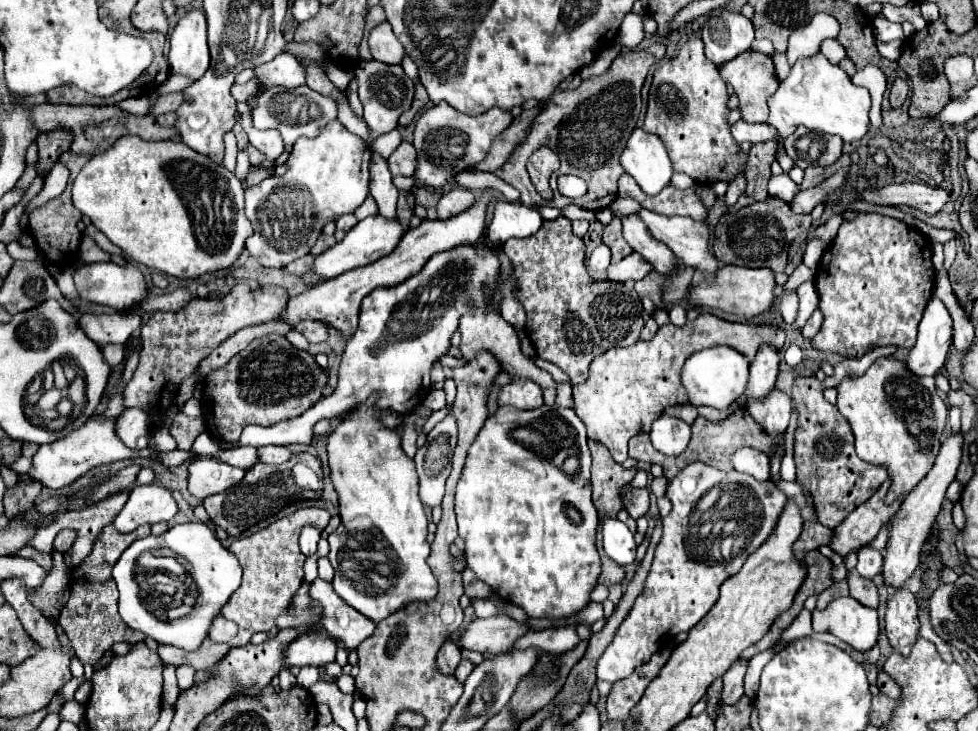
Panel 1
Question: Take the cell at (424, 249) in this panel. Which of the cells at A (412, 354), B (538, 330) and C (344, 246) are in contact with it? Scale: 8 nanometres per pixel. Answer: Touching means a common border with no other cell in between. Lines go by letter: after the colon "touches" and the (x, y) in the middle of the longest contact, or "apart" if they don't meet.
A: touches (402, 281)
B: apart
C: touches (370, 263)

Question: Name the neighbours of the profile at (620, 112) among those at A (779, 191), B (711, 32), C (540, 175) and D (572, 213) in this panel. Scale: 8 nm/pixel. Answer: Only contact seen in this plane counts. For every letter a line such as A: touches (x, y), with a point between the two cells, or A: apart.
A: apart
B: apart
C: touches (528, 172)
D: touches (581, 207)

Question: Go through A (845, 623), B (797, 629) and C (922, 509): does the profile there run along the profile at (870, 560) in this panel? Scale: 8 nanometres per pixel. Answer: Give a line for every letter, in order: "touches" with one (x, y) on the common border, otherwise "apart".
A: apart
B: apart
C: touches (883, 562)

